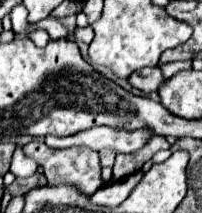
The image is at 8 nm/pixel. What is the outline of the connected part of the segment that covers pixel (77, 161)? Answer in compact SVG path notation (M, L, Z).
M34 139L22 149L30 159L42 165L49 186L72 185L84 191L84 195L90 195L104 185L100 179L98 153L88 147L50 149L44 141Z

